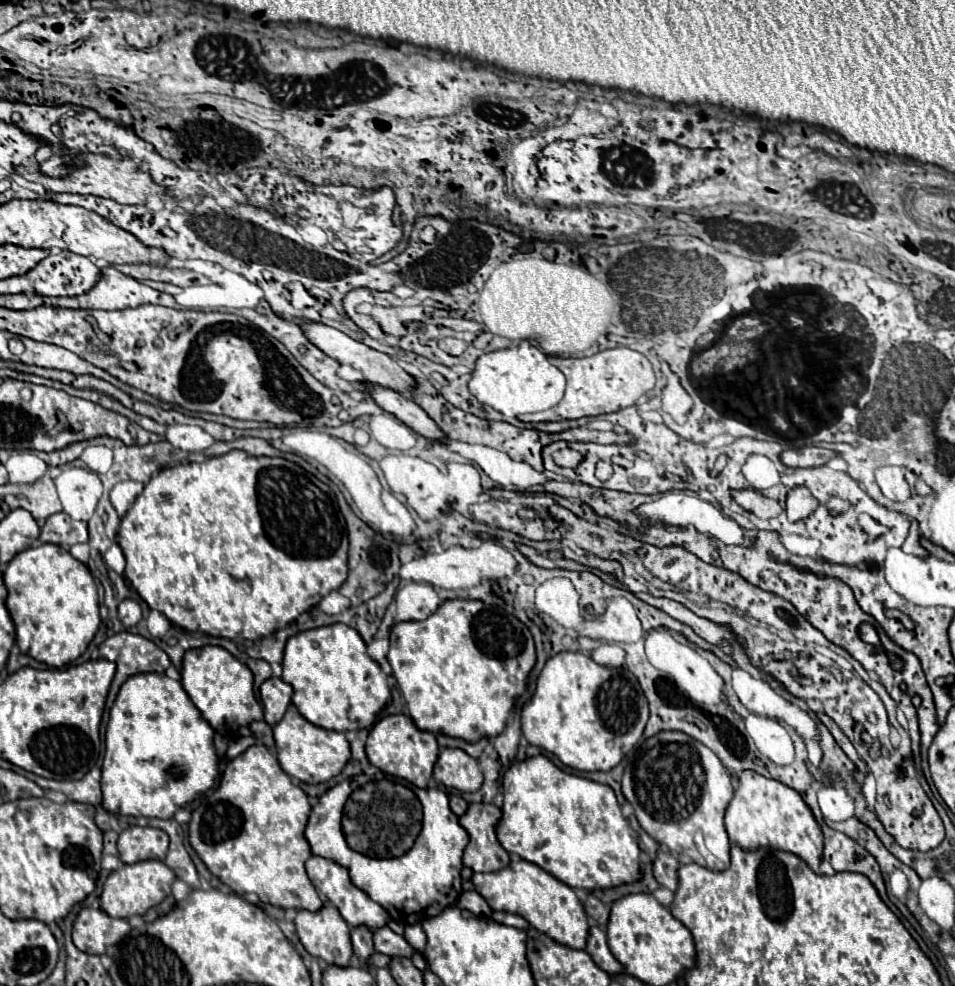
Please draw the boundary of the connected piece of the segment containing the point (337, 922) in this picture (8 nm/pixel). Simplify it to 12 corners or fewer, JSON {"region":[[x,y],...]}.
{"region":[[333,905],[299,911],[297,935],[313,957],[349,967],[351,929]]}

